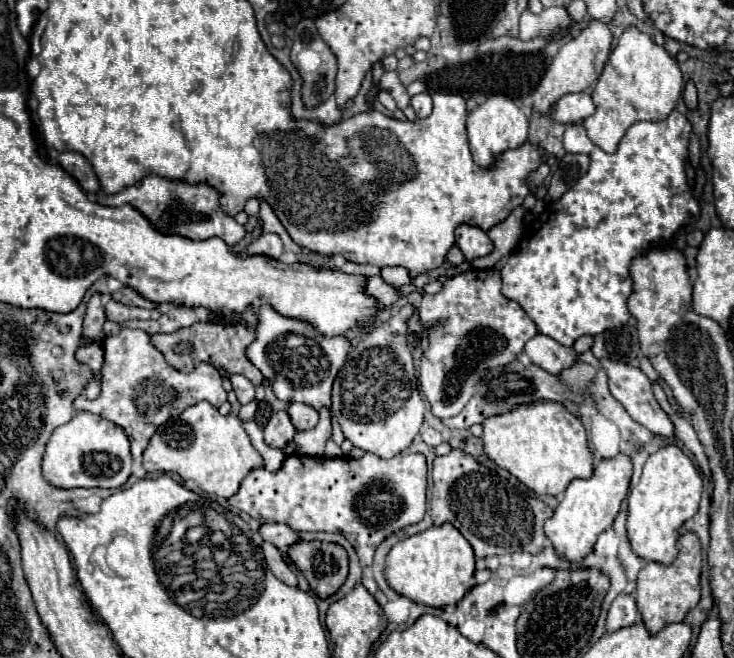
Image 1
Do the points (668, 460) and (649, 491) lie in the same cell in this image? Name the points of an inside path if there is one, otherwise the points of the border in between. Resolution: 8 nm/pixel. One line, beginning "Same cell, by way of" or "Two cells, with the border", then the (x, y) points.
Same cell, by way of (666, 473)

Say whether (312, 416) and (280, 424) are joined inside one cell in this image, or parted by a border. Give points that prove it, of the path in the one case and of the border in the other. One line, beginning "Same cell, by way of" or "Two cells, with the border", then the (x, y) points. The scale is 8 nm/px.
Two cells, with the border (286, 411), (287, 414), (289, 414), (289, 418), (291, 419), (293, 426), (298, 431)

